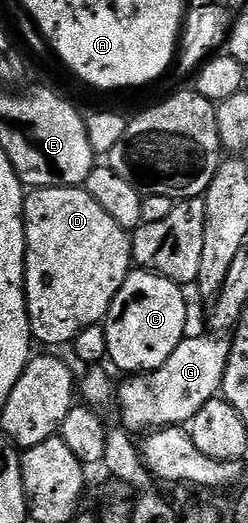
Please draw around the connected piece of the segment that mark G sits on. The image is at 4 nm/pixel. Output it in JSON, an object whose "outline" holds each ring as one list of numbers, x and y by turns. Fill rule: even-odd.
{"outline":[[208,336,209,338,191,337,184,337,183,342,177,344,173,356,169,356,169,360,165,360,165,364,161,364,161,368,154,371,153,377,139,376,134,379,135,426,139,430,143,430,142,432,158,430,164,426,189,424,193,420,193,416,197,416,197,412,201,412,201,408,205,408,205,404,209,404,209,400,222,391,225,368,229,364,230,341,223,336]]}

